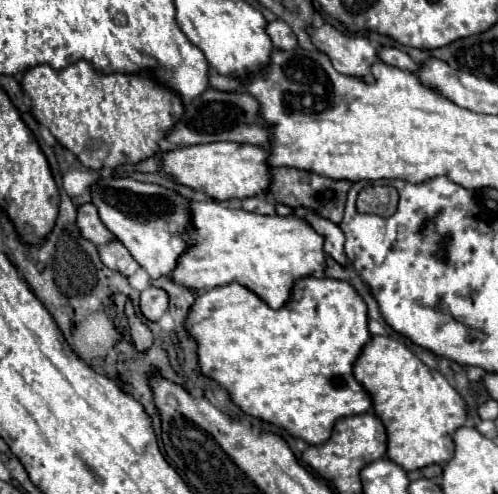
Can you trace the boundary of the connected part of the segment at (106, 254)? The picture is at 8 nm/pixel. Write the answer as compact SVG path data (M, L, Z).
M119 240L101 246L101 248L99 248L99 254L101 254L101 260L103 260L103 264L105 264L107 268L117 270L117 272L121 272L123 276L131 276L131 274L135 274L135 272L141 268L141 266L135 262L135 258L129 254L129 250L127 250Z

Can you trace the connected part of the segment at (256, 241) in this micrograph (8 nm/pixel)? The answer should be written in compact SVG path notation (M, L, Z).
M191 202L191 226L185 240L189 242L189 250L179 258L177 268L171 278L187 288L195 288L199 292L225 286L229 282L239 282L259 294L271 308L281 308L289 298L293 284L299 278L307 278L315 272L325 270L325 252L323 252L323 236L317 234L311 224L295 214L291 216L263 216L255 212L245 212L241 208L227 208L221 202Z

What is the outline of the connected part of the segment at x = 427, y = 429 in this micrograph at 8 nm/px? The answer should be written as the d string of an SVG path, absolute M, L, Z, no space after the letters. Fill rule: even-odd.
M373 336L355 362L355 378L373 398L373 412L387 428L387 456L403 470L447 464L453 458L453 432L467 420L465 400L447 378L425 366L405 344L389 336Z

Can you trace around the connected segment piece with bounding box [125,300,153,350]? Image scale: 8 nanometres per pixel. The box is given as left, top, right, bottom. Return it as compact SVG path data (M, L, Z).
M129 300L127 306L125 306L125 314L127 314L127 320L129 320L131 338L133 338L135 348L137 348L137 350L149 348L149 346L153 344L153 334L151 334L151 330L139 320L139 316L137 316L137 312L135 312L133 304L131 304L131 300Z

